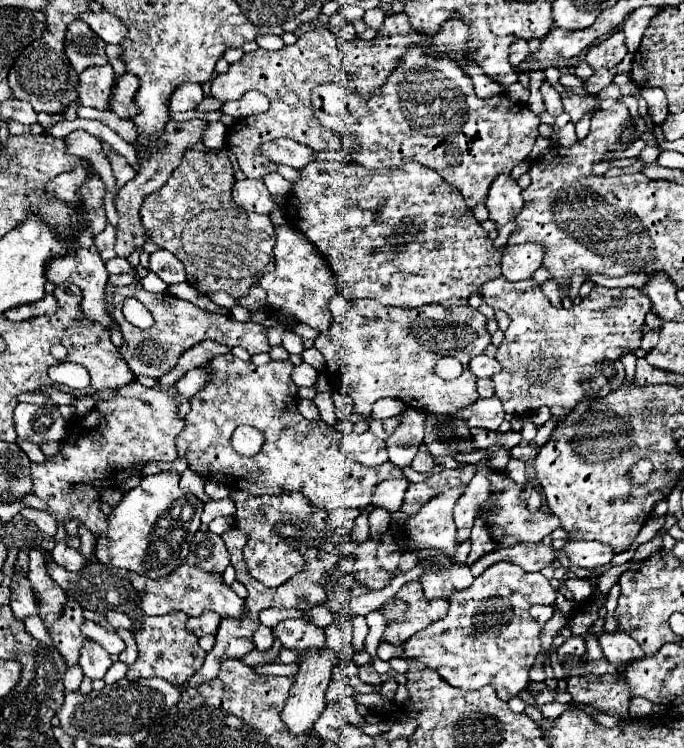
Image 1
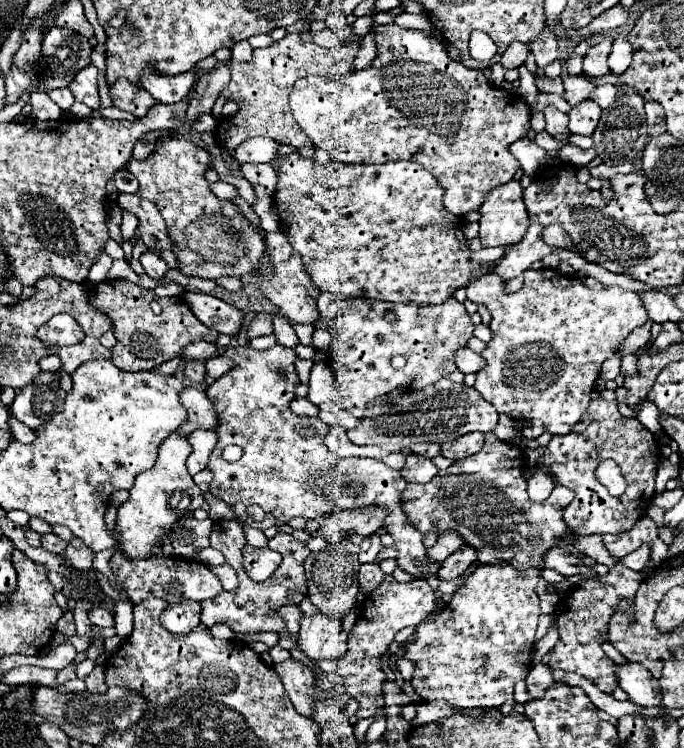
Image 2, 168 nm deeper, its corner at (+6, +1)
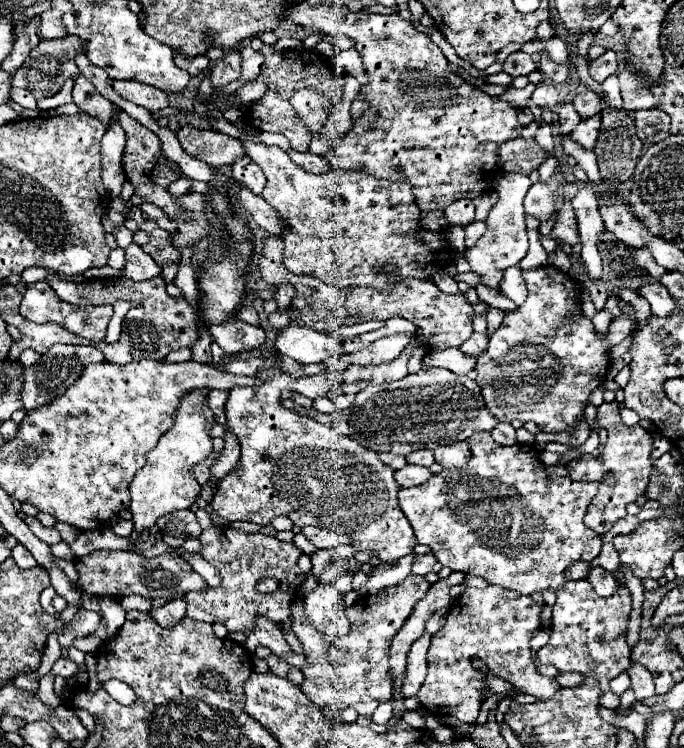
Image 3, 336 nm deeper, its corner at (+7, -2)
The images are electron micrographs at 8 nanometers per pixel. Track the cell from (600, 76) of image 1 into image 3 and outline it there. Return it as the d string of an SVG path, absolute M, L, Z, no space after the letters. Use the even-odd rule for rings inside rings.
M564 102L560 106L560 112L558 112L558 132L560 134L570 134L572 128L580 122L580 114L576 112L574 104L572 102Z

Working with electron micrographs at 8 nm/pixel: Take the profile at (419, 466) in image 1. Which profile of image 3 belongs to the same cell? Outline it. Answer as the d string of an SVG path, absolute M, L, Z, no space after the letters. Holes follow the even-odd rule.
M406 464L402 470L398 470L394 474L396 482L402 486L402 488L412 488L412 486L420 486L424 482L428 482L434 474L424 468L424 466L414 466L414 464Z

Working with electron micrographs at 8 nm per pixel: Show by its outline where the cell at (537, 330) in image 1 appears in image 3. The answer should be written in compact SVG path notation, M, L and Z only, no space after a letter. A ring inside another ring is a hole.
M544 266L526 270L522 276L528 286L528 298L516 310L506 312L502 326L490 336L488 348L478 356L476 382L482 390L486 406L500 422L536 422L542 432L572 432L582 422L588 396L606 378L610 366L610 348L632 332L634 320L628 316L628 312L622 312L610 322L608 334L600 334L592 320L582 312L580 288L566 272L554 266Z

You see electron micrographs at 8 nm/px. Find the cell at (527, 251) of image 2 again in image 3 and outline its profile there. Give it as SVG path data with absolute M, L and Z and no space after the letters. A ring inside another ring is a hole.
M518 266L504 270L504 278L500 282L500 290L502 290L504 296L508 296L518 306L526 300L528 290Z

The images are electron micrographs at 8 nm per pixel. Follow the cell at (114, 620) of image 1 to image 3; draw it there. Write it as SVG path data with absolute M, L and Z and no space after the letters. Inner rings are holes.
M78 610L78 614L72 620L72 629L66 631L62 636L58 636L61 648L68 649L74 639L78 636L88 636L92 632L96 632L100 624L100 614L98 612L90 612L90 610Z

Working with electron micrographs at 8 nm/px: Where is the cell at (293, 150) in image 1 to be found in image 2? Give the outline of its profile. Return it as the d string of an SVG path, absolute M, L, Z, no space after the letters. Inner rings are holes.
M253 137L233 151L237 163L271 163L277 157L277 141L269 137Z

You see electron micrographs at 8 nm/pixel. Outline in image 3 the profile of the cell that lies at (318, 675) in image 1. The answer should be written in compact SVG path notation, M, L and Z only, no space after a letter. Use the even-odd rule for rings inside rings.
M324 584L324 588L316 588L304 600L306 620L312 628L326 636L344 638L350 632L350 622L344 614L344 596L340 596L338 588L332 584Z

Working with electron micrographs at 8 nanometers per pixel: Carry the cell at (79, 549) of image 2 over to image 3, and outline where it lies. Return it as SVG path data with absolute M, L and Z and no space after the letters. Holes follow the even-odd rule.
M58 522L54 528L60 532L60 536L62 536L62 540L64 540L66 544L74 544L76 538L78 538L78 534L80 534L78 528L74 528L74 526L70 526L70 524L62 524L62 522Z

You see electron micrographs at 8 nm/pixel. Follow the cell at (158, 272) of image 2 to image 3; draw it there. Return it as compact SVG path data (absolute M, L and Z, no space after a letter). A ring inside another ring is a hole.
M130 244L124 252L126 252L124 274L130 280L144 282L144 280L152 280L152 278L156 278L156 276L162 274L162 268L156 264L156 260L152 256L148 256L140 246Z

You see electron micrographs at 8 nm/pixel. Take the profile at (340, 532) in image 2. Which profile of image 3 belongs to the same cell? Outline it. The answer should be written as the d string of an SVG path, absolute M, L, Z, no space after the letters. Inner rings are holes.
M306 526L302 528L302 534L316 546L316 548L336 548L342 544L352 544L348 534L336 534L330 530L322 530L316 526Z

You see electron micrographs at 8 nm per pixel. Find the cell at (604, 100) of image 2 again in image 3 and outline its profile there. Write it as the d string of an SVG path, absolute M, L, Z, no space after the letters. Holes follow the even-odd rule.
M586 90L586 92L582 92L582 94L576 94L576 96L574 96L574 104L576 104L578 112L582 114L582 118L594 116L594 114L598 114L598 112L602 110L600 98L598 98L594 92L590 92L590 90Z

